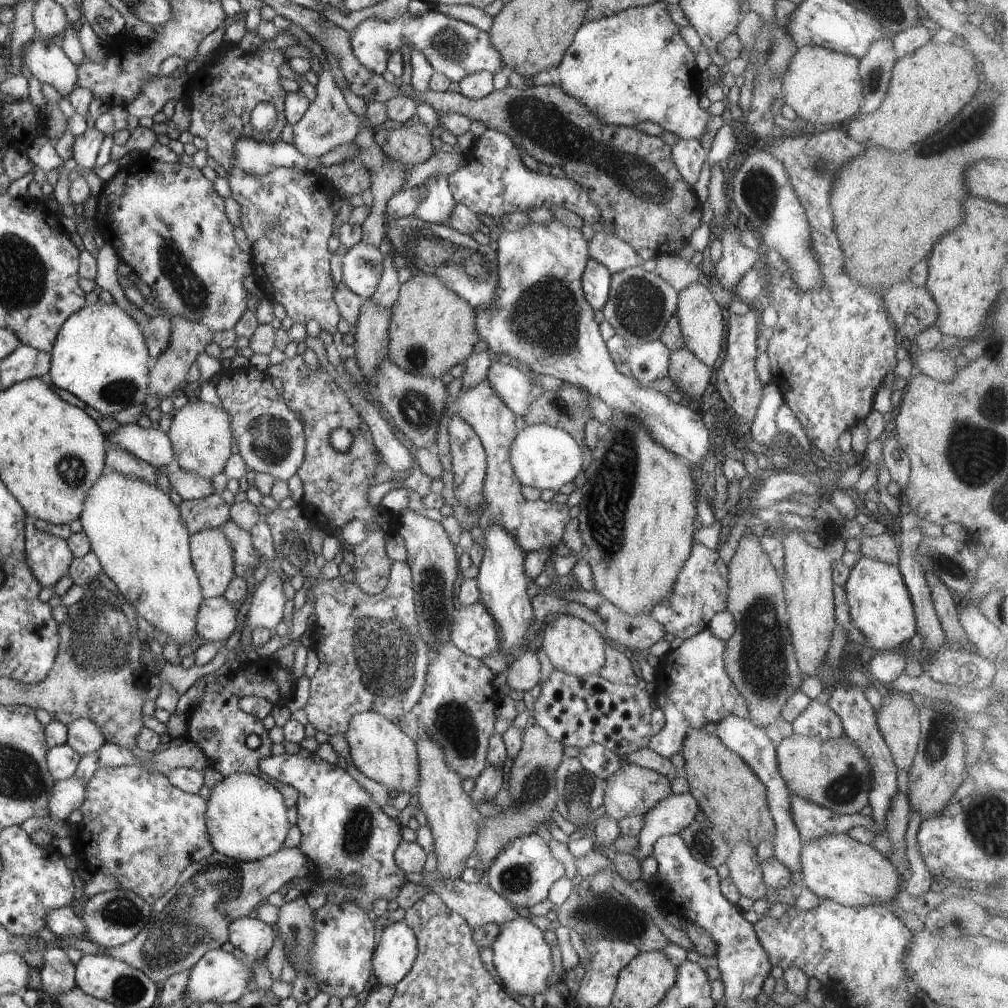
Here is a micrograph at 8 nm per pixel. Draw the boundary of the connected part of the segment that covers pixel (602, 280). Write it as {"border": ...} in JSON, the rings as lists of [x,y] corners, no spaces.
{"border":[[[590,259],[581,274],[581,287],[586,302],[596,311],[608,300],[612,273],[597,260]]]}

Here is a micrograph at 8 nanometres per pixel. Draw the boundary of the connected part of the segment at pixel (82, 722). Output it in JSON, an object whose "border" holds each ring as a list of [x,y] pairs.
{"border":[[[75,719],[67,726],[67,744],[79,751],[82,757],[96,753],[104,743],[101,728],[90,719]]]}

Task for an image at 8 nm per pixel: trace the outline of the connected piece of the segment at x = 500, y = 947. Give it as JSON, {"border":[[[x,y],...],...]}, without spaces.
{"border":[[[521,916],[500,925],[500,932],[491,946],[493,962],[501,981],[513,994],[531,995],[544,993],[555,979],[552,951],[546,943],[544,931],[532,924],[530,918]]]}

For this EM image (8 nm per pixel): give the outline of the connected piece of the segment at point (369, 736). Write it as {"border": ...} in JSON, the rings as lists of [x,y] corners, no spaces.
{"border":[[[366,711],[352,717],[350,726],[345,734],[350,756],[356,768],[378,784],[383,784],[389,791],[398,794],[417,795],[420,784],[420,769],[417,746],[397,724],[389,718]]]}

